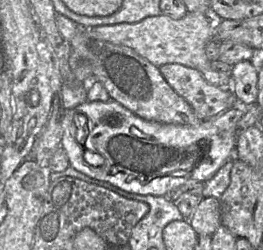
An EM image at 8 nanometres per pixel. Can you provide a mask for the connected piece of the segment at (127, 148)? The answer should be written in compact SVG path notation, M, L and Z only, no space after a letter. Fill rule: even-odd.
M114 100L87 101L64 110L61 147L67 153L70 166L91 178L130 193L167 196L174 190L185 192L193 185L203 185L233 159L237 123L245 114L232 108L199 125L184 126L145 120ZM76 114L88 119L89 130L83 144L76 139Z

